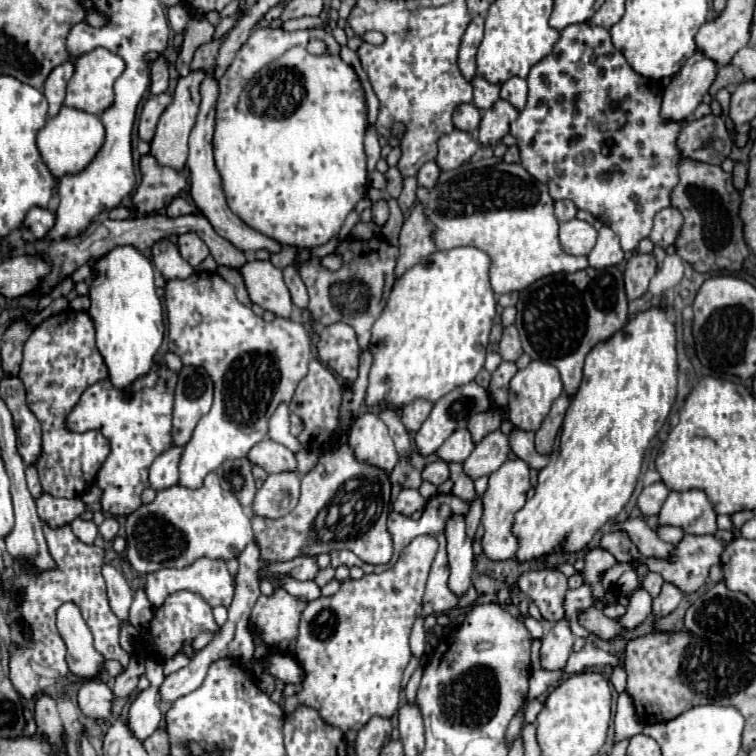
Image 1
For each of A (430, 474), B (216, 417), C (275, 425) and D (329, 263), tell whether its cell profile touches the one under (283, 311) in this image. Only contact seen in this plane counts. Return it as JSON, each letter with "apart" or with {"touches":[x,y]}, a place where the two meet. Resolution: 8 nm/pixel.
{"A":"apart","B":{"touches":[284,317]},"C":"apart","D":"apart"}

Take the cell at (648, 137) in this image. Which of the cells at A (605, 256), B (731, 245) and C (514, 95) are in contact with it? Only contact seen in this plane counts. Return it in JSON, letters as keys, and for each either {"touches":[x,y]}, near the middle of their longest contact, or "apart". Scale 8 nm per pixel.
{"A":{"touches":[617,236]},"B":{"touches":[678,180]},"C":{"touches":[527,94]}}

